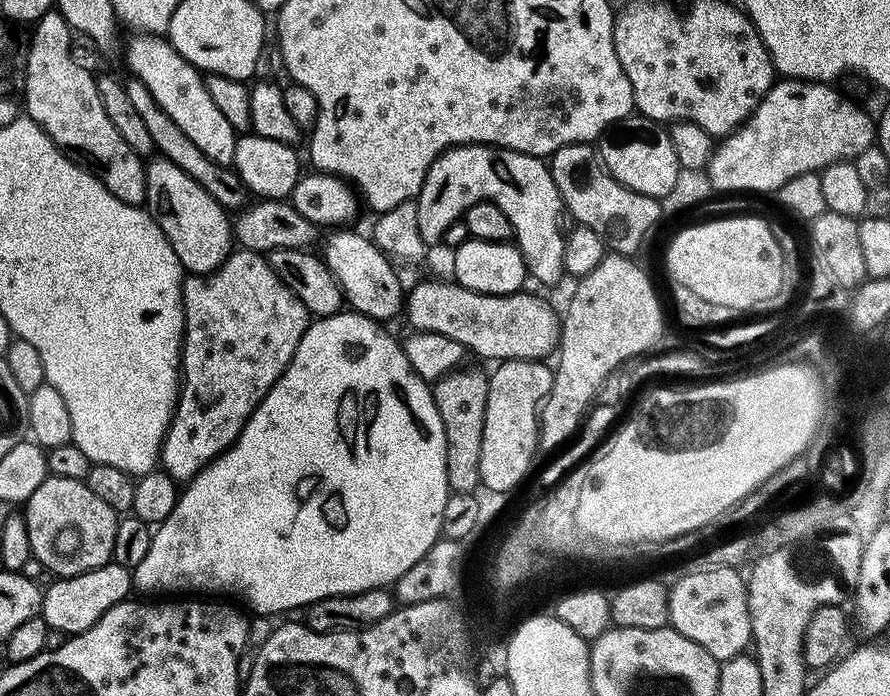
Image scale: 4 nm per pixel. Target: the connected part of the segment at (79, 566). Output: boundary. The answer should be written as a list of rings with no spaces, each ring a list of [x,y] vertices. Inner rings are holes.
[[[49,474],[42,486],[30,494],[28,503],[23,505],[22,515],[26,530],[30,530],[35,563],[49,568],[53,577],[77,576],[112,560],[118,514],[99,500],[83,480]]]

